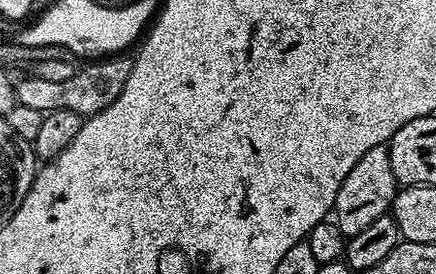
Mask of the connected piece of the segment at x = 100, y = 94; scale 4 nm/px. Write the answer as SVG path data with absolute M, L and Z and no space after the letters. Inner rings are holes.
M109 55L104 59L94 60L86 69L70 75L66 81L57 77L25 77L16 82L17 104L23 107L35 107L40 113L50 113L56 109L70 109L82 117L91 117L103 111L123 91L123 83L127 83L127 75L131 75L133 62L125 55Z

